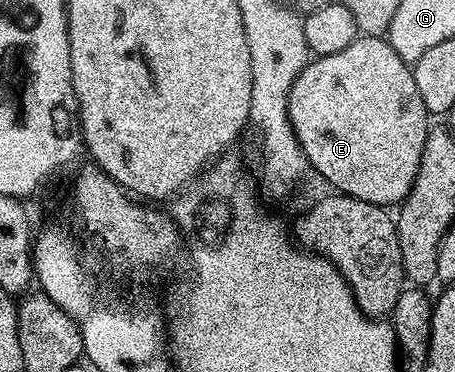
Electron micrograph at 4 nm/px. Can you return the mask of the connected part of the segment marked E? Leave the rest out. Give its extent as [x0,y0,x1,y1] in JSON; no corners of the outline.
[288,35,430,207]

